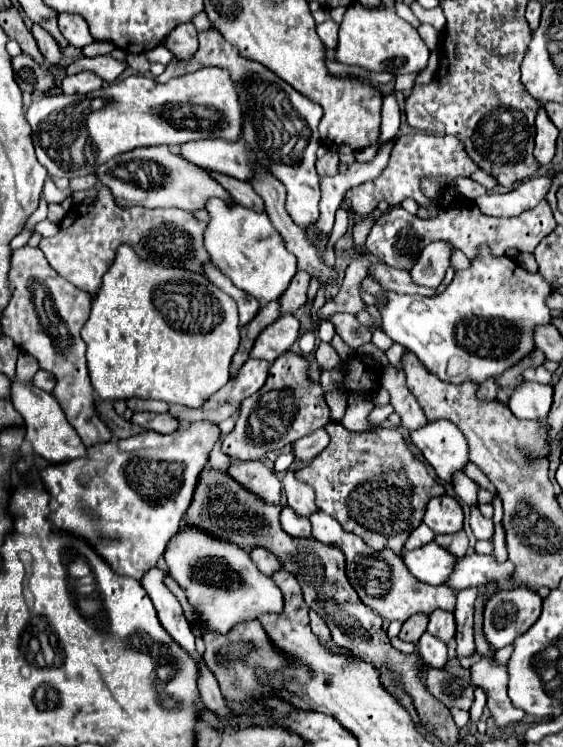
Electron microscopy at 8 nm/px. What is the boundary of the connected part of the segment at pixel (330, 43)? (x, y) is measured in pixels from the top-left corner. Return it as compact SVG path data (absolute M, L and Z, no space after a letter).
M325 20L323 24L317 26L317 34L323 42L325 48L335 48L337 46L337 32L339 32L339 24L335 24L333 20Z

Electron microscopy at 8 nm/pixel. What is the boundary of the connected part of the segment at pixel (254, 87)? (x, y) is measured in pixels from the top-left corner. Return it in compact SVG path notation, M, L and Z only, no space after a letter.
M215 30L199 32L199 50L191 60L171 60L157 82L169 82L171 78L195 72L203 66L219 66L231 72L231 78L239 84L239 100L243 106L243 138L253 148L263 164L269 166L273 176L287 188L287 212L299 228L309 228L319 218L319 176L315 172L315 152L321 146L317 124L323 116L319 104L307 100L301 92L295 92L285 80L279 80L269 68L259 62L239 56L233 44L227 44Z

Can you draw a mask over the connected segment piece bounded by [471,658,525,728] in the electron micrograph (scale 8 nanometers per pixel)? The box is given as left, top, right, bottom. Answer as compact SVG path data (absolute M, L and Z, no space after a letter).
M481 658L479 664L471 668L471 678L475 686L481 686L487 694L487 708L497 728L505 728L509 724L521 722L525 712L515 708L511 698L507 696L507 668L493 666L493 658Z

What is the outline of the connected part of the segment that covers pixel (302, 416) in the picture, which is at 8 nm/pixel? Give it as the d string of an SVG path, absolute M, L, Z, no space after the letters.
M285 352L271 364L265 386L243 400L233 432L223 438L223 452L239 460L259 460L271 450L281 450L285 444L293 444L299 436L309 436L329 420L325 392L321 386L311 384L305 358Z

